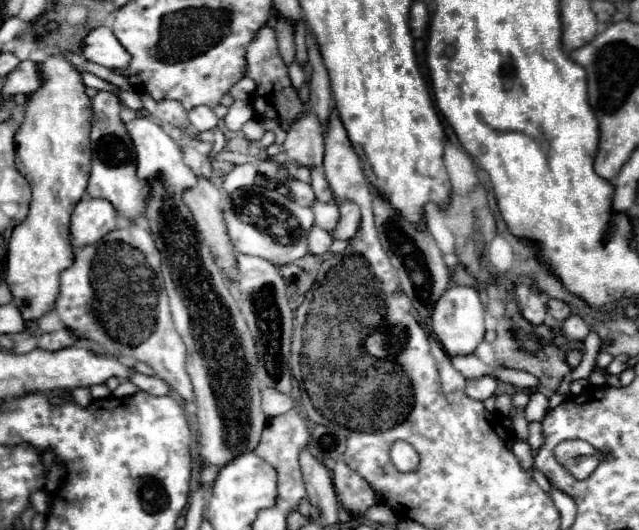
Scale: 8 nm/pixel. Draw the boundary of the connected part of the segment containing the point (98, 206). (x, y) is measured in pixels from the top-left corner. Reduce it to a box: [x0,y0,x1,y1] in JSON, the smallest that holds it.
[71,197,117,247]

